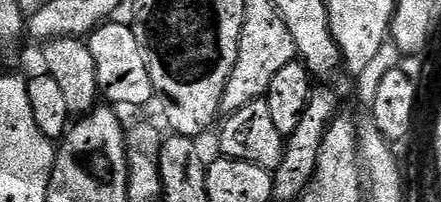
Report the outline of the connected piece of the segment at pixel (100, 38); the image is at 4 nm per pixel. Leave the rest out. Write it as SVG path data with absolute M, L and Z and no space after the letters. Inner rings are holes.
M114 19L100 25L90 34L88 44L92 51L92 59L96 59L98 92L111 106L146 105L156 97L152 75L148 75L148 63L140 47L140 39L136 39L129 24L121 25L118 19Z

